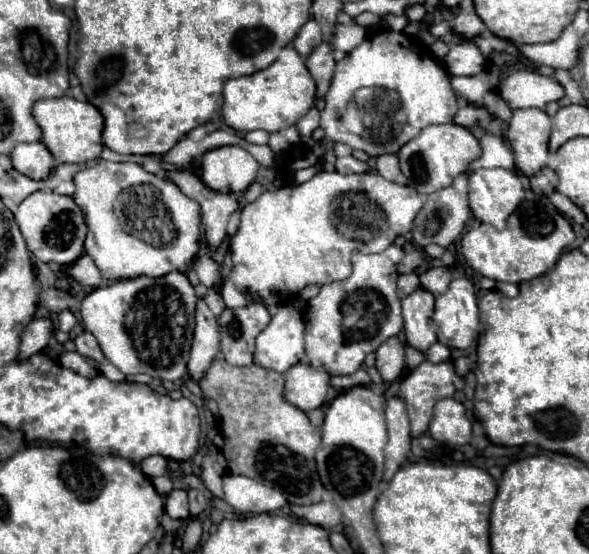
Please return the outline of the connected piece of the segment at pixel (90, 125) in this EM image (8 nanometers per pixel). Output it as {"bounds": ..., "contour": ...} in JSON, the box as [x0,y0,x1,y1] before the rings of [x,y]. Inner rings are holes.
{"bounds":[32,96,102,164],"contour":[[[72,96],[60,98],[42,98],[34,102],[32,118],[36,120],[42,132],[42,144],[46,144],[48,152],[54,156],[54,162],[68,162],[68,164],[84,164],[88,160],[100,158],[102,150],[102,116],[100,112],[88,104],[78,102]]]}

